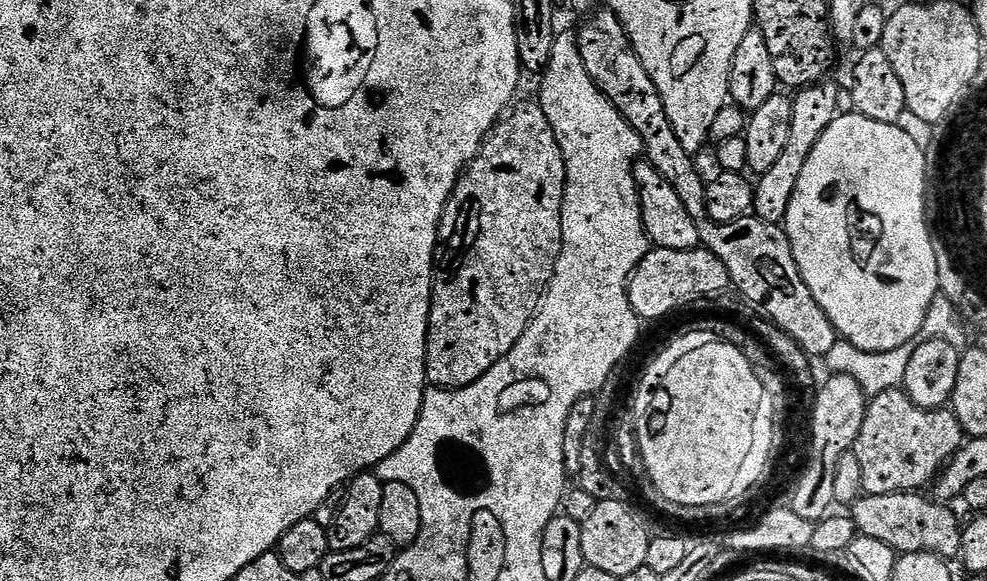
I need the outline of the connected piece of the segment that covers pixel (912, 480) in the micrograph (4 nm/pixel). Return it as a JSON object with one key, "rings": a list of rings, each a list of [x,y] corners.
{"rings":[[[899,387],[878,393],[867,401],[865,420],[857,436],[855,451],[861,467],[863,491],[869,496],[892,495],[895,492],[924,490],[944,471],[949,460],[966,443],[966,433],[958,422],[956,413],[951,410],[919,408],[908,393]]]}

